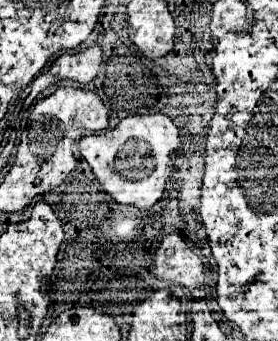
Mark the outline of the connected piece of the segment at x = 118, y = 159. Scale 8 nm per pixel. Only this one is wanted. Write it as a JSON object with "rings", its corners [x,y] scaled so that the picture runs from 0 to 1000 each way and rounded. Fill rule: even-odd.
{"rings":[[[586,331],[457,343],[428,355],[421,372],[313,396],[284,419],[284,449],[335,496],[371,560],[392,566],[421,595],[486,601],[500,613],[536,607],[536,595],[565,595],[579,584],[601,519],[629,484],[637,437],[644,378],[615,343]]]}

